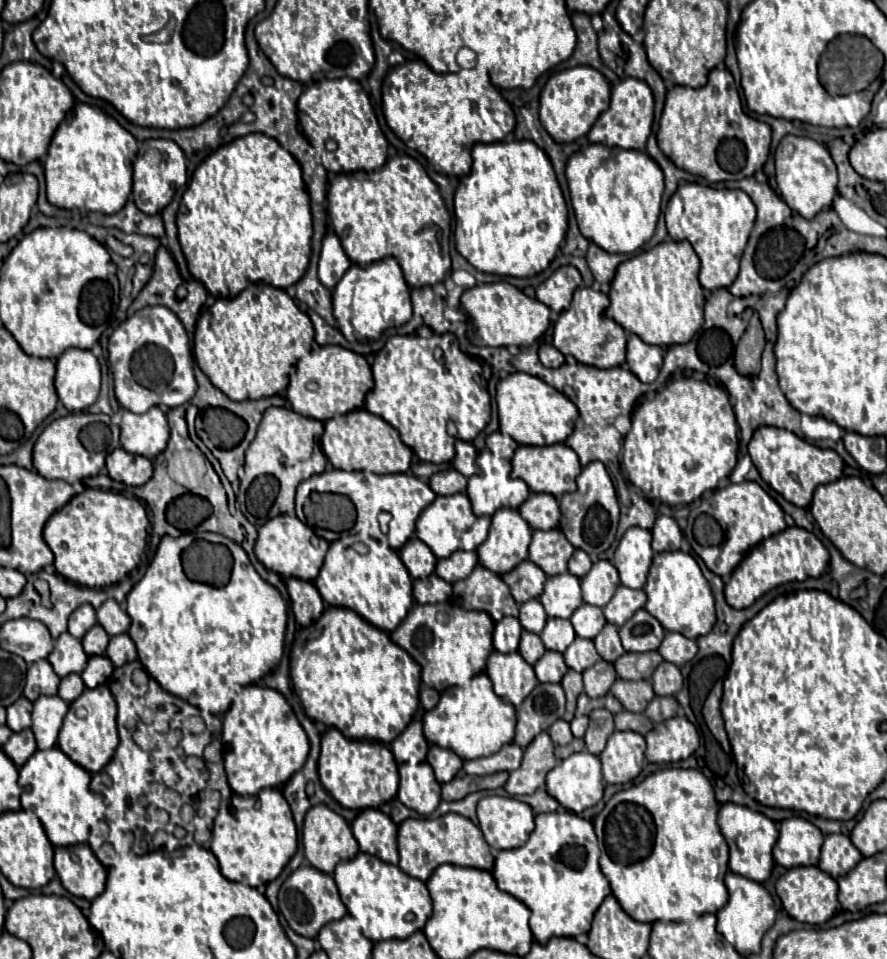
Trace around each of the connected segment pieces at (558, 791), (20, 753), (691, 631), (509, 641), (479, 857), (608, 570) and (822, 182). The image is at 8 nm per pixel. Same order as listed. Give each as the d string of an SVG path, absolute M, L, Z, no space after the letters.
M576 752L570 758L560 760L558 766L550 770L546 776L546 790L554 800L560 802L560 806L564 806L574 814L582 814L586 808L596 806L602 800L602 792L604 792L604 778L600 772L598 756L590 752Z
M22 730L22 732L12 734L10 740L2 746L2 750L20 768L38 748L36 748L36 740L34 740L32 730Z
M660 552L654 556L648 582L644 586L644 592L648 596L646 610L658 618L664 630L684 634L686 638L700 638L708 634L716 622L716 610L714 610L714 596L710 590L710 584L700 572L698 562L686 554L686 552Z
M506 616L500 622L496 622L494 624L494 634L492 634L494 650L516 652L518 642L520 642L520 632L522 632L522 626L514 616Z
M444 814L436 820L404 820L398 826L398 852L398 866L402 872L422 882L426 882L430 874L442 864L470 866L488 872L494 868L494 856L482 836L482 830L460 814Z
M598 560L580 582L582 582L584 602L598 608L604 608L614 596L616 588L620 586L618 570L606 560Z
M790 134L776 148L774 160L776 160L776 182L780 188L780 196L794 212L812 220L818 212L832 206L838 178L836 178L836 166L824 144Z

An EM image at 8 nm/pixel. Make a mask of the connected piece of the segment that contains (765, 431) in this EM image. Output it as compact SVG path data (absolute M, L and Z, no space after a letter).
M764 426L764 428L756 430L748 444L748 452L750 452L750 458L752 458L754 466L758 468L762 480L772 490L782 494L788 502L792 502L794 506L800 506L800 508L810 506L816 486L842 478L842 460L836 452L812 446L806 440L798 438L794 432L788 432L782 428Z

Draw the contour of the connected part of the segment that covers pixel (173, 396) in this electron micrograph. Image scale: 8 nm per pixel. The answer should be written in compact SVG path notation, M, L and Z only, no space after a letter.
M146 306L126 318L108 340L108 360L114 376L114 392L122 408L142 414L152 406L176 408L196 392L188 334L166 306Z

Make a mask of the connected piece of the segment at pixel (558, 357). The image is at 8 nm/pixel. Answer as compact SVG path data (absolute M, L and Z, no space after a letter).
M542 344L540 350L538 350L538 356L540 356L540 362L546 366L546 368L560 368L564 364L564 354L558 352L554 346L550 344Z

